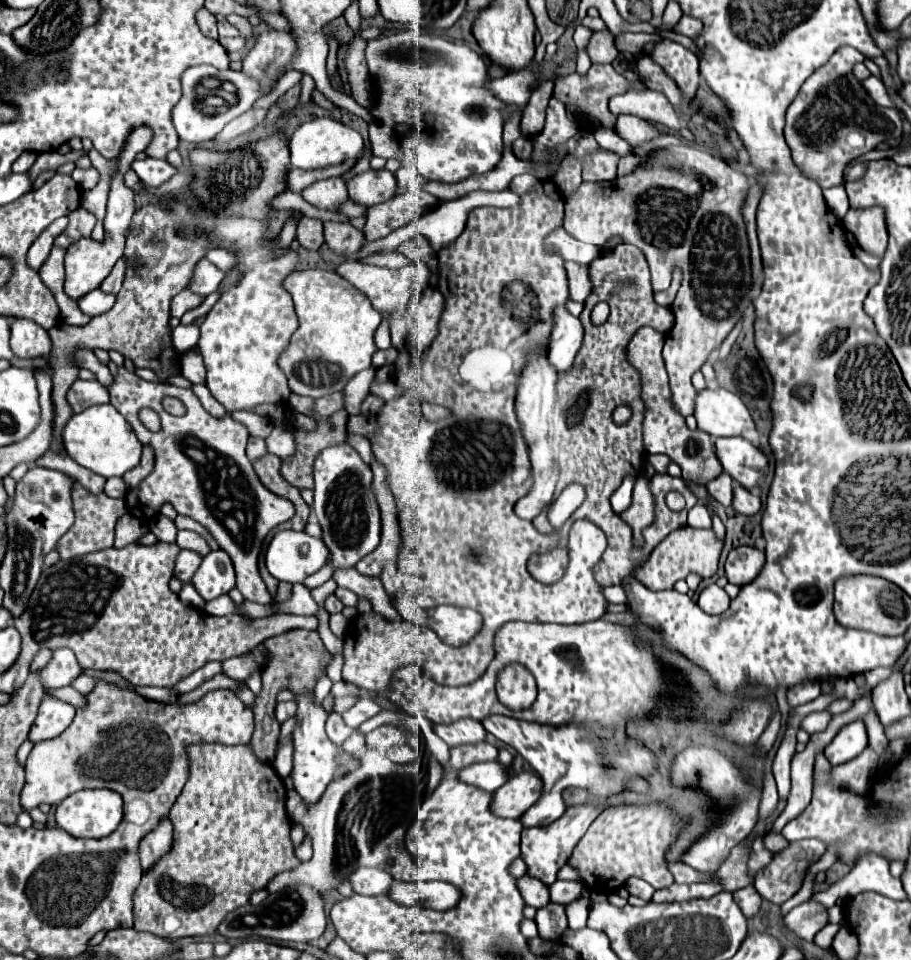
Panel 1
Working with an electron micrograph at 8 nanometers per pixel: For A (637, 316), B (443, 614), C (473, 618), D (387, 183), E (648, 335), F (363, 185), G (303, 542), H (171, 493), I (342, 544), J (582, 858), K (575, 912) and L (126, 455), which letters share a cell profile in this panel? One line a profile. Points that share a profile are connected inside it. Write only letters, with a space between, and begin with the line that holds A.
A
B C
D F
E
G
H
I
J
K
L

